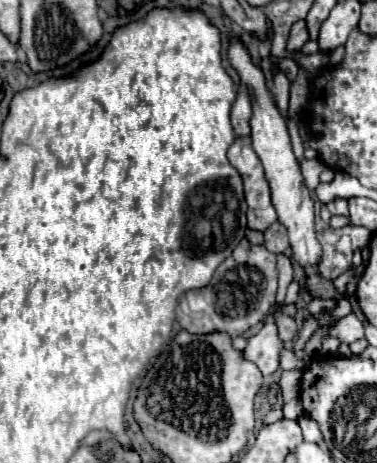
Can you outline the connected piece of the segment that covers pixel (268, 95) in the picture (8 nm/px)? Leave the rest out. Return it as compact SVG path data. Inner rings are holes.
M238 37L230 39L228 59L230 59L230 65L234 67L234 71L240 75L242 85L248 89L248 95L250 95L250 101L252 101L252 119L250 119L252 147L254 147L256 155L260 157L262 165L264 165L264 173L266 173L266 179L270 183L272 205L278 213L278 221L288 229L290 245L292 245L292 251L294 251L292 257L302 267L316 267L318 259L322 257L322 247L320 247L320 243L316 239L316 231L314 231L314 203L312 203L310 191L304 183L298 159L292 151L290 133L288 133L288 127L286 127L286 117L276 107L276 99L274 99L272 91L266 85L266 77L264 77L260 65L252 61L250 53L246 51L244 43Z

